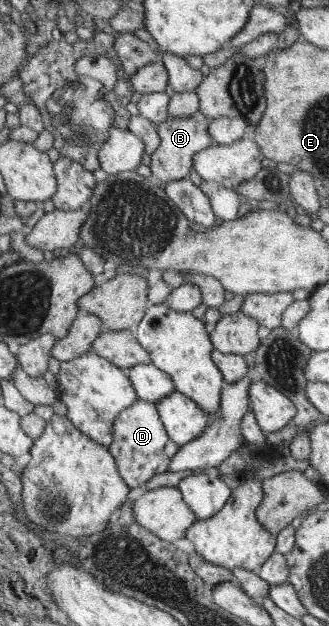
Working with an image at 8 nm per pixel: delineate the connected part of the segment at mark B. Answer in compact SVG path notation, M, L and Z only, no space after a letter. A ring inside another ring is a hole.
M201 113L192 117L168 118L163 123L157 124L157 133L160 137L159 147L151 154L149 170L162 183L166 184L175 180L187 178L193 168L194 155L214 144L208 135L208 119Z

